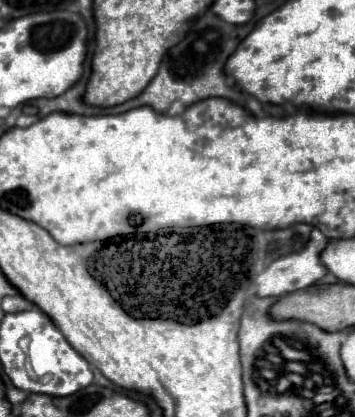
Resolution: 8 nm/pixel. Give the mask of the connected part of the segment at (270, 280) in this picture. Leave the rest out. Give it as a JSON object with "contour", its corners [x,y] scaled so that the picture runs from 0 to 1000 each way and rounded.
{"contour":[[[885,547],[873,571],[856,580],[851,600],[828,600],[828,604],[811,604],[811,609],[777,619],[715,667],[715,676],[727,686],[721,705],[727,710],[800,710],[800,705],[817,705],[817,700],[834,700],[834,695],[851,695],[851,691],[890,681],[924,652],[907,619],[901,619],[901,600],[913,600],[913,590],[924,590],[924,580],[930,576],[896,547]]]}

